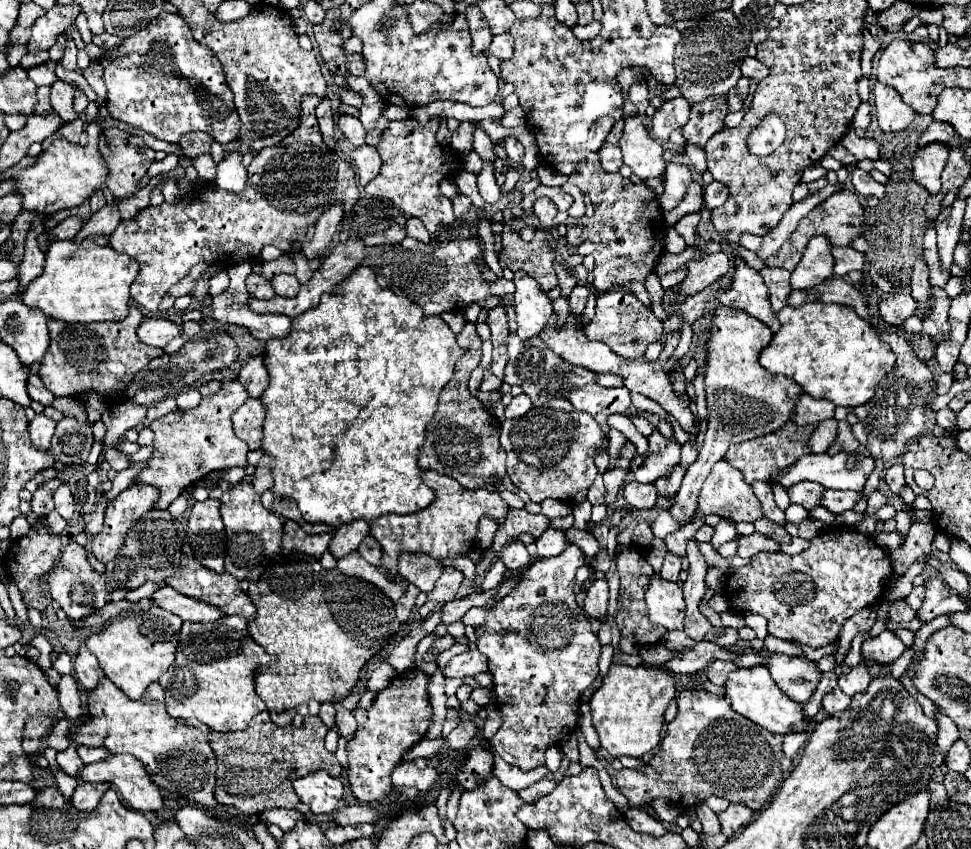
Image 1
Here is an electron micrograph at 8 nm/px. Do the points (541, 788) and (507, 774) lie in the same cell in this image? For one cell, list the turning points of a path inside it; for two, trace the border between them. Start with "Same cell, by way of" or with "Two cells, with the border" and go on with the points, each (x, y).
Two cells, with the border (517, 792), (523, 789), (527, 789), (528, 787), (531, 787), (531, 785), (545, 778)

